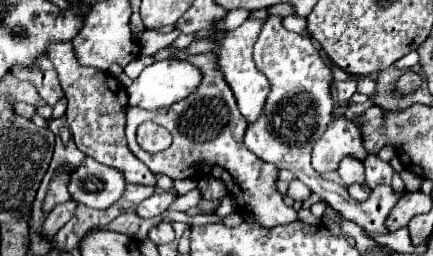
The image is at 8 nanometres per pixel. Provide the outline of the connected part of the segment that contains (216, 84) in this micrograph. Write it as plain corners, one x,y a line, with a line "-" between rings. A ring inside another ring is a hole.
175,51
171,59
185,59
187,63
195,65
203,79
201,85
179,103
173,103
171,107
163,107
154,111
147,111
139,107
128,106
126,109
125,134
129,149
137,159
141,159
155,175
167,175
173,181
175,179
189,179
189,177
201,177
211,175
225,183
227,191
235,197
239,211
247,211
253,215
255,223
261,227
277,227
297,221
297,211
289,207
283,199
283,195
277,191
277,179
279,169
271,163
265,163
257,159
251,151
245,151
245,143
241,143
245,135
245,123
247,119
237,111
237,103
233,99
233,93
229,91
229,85
221,79
221,73
215,69
213,53
201,53
201,55
189,55
185,51
-
143,121
153,121
161,127
165,127
173,135
171,147
167,147
161,153
147,153
135,143
135,131
-
201,165
209,167
221,167
221,173
207,173

